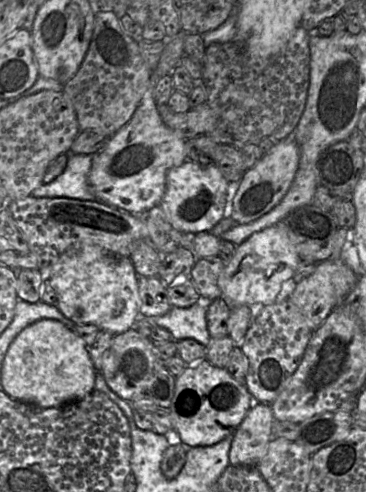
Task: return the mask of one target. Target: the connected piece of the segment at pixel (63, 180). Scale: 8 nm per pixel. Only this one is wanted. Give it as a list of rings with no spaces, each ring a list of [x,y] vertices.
[[[69,154],[64,171],[53,181],[35,189],[31,195],[36,198],[98,200],[89,182],[92,157],[89,154]]]

